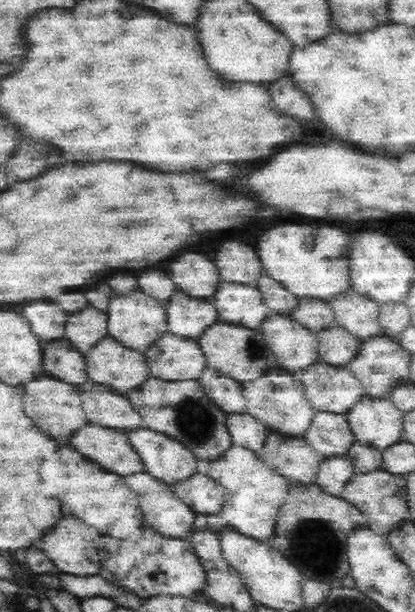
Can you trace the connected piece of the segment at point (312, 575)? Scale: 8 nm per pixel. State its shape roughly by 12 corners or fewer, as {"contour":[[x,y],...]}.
{"contour":[[290,481],[265,542],[314,581],[348,574],[368,518],[317,483]]}

